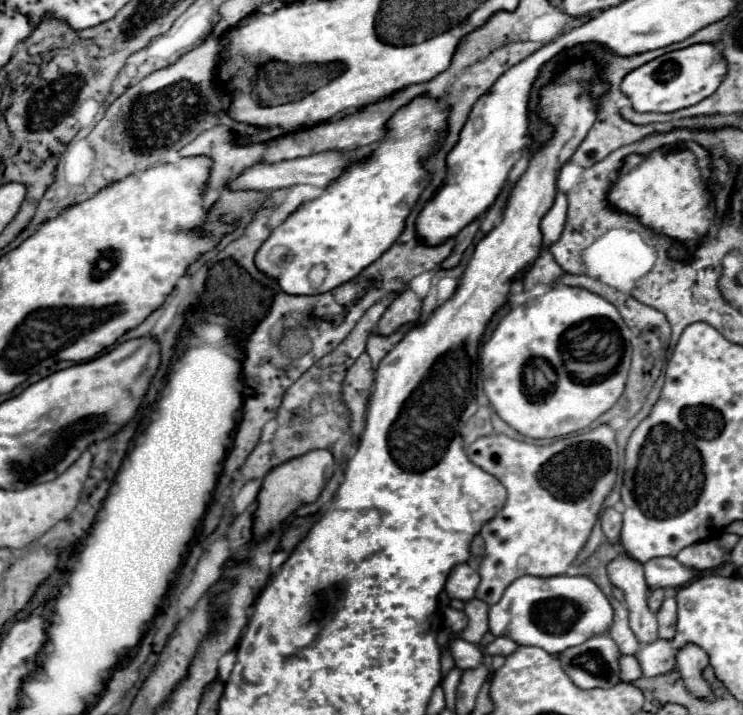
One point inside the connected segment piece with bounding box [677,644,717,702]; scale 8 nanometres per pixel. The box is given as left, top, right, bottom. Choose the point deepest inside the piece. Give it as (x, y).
(692, 660)

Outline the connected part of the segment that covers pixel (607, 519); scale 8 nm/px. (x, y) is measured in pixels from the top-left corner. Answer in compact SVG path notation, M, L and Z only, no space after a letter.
M613 508L605 510L601 516L601 528L603 528L603 534L607 536L607 542L617 544L619 532L621 532L621 514L617 514Z

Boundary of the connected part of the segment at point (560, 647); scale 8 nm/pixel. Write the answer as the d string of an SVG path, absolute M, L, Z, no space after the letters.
M523 576L489 608L489 630L493 636L507 636L521 646L537 646L549 654L559 654L569 646L587 642L591 636L605 634L611 624L613 608L601 588L587 576Z

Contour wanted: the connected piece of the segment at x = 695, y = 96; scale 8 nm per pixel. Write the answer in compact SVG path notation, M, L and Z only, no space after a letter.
M693 44L631 70L623 78L621 90L633 102L637 112L675 112L711 96L723 82L725 74L727 60L715 44Z

